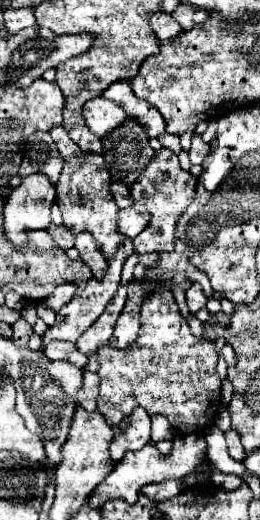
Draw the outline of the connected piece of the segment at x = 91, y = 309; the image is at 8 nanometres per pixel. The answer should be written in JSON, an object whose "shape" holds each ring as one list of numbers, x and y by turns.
{"shape":[[125,237,123,239,123,245,113,253,113,257,107,261,107,271,101,279,97,277,91,277,85,285,85,289,77,291,77,295,73,297,73,301,69,301,65,307,61,307,61,311,57,313,57,321,53,327,47,329,47,333,43,335,43,345,51,343,53,339,59,339,59,341,77,341,79,335,89,327,93,325,93,321,97,321,97,317,105,311,105,305,111,301,111,297,115,295,117,287,119,287,119,275,121,275,121,269,123,269,123,263,129,255,135,255,135,247,133,247,133,239,131,237]]}

